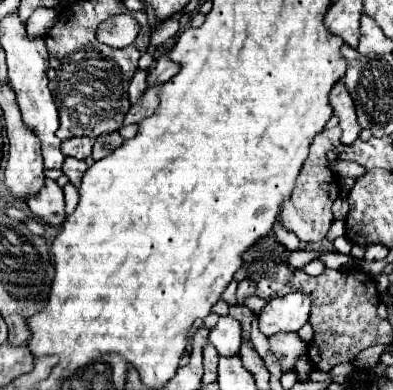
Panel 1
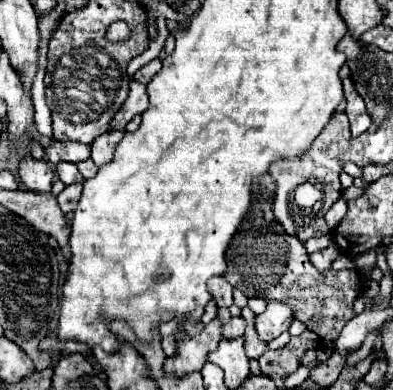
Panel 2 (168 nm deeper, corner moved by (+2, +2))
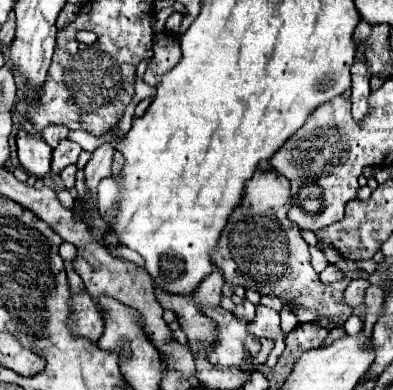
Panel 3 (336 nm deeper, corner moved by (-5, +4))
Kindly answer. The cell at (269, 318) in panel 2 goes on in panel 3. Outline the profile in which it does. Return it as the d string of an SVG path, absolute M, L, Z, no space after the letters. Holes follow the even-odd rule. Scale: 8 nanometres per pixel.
M256 305L256 317L248 323L248 331L254 337L272 337L276 341L276 345L266 361L266 367L274 367L278 357L284 351L284 333L280 329L280 315L274 309L268 309L264 305Z

